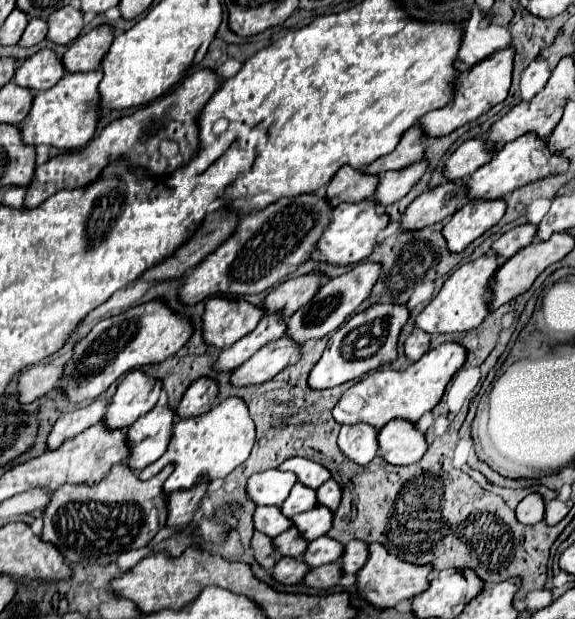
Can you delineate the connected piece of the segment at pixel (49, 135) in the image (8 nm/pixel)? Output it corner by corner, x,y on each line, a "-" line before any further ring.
90,71
90,73
66,73
50,91
40,91
32,107
20,125
22,141
26,145
38,147
38,145
50,145
56,149
80,149
84,147
96,131
98,123
98,83
102,81
102,71

